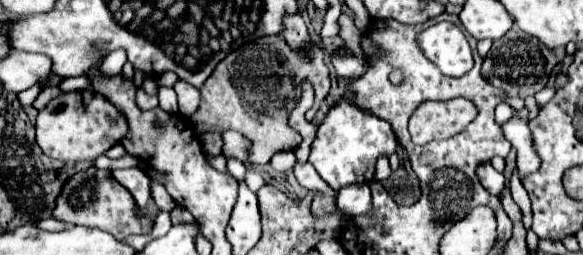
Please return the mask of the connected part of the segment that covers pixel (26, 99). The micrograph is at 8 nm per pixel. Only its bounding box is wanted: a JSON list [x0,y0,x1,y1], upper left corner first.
[18,83,42,105]

